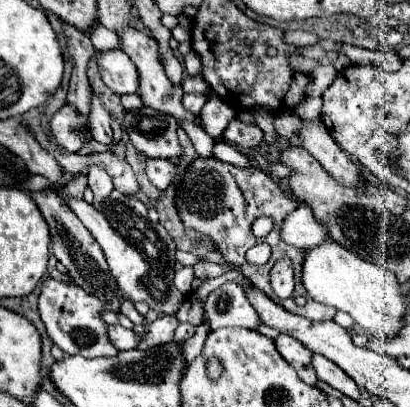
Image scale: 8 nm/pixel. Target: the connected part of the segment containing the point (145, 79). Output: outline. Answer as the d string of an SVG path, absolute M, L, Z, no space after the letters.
M123 27L123 29L117 31L117 35L119 35L119 49L125 51L131 57L131 61L137 65L137 71L139 71L139 97L141 97L143 105L151 107L151 109L157 109L157 111L163 111L167 115L173 115L177 121L195 121L197 125L201 125L197 115L191 115L189 111L183 109L183 105L181 105L181 97L183 97L181 87L171 85L171 81L165 77L165 71L163 71L163 65L159 61L159 53L157 53L157 41L153 37L147 37L145 33L133 29L133 27Z

